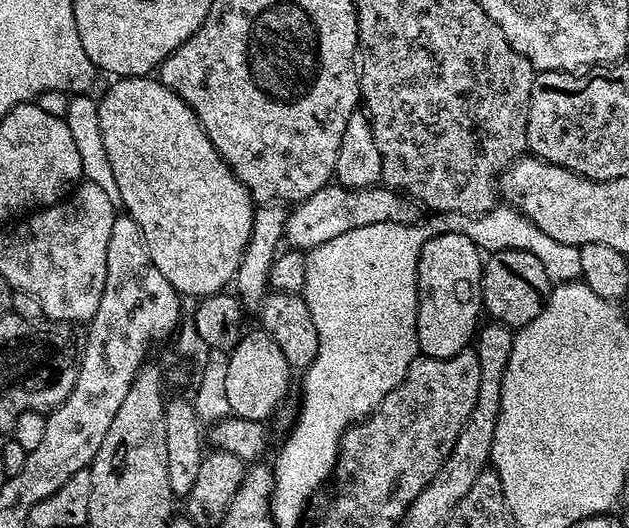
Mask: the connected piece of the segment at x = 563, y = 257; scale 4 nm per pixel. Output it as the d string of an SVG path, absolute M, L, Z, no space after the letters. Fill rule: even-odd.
M506 203L497 204L490 211L470 214L458 211L431 212L425 219L413 222L415 229L436 229L438 234L462 234L474 243L481 252L487 254L502 250L522 250L534 254L542 263L543 270L551 284L575 281L581 273L581 253L577 246L559 243L558 240L538 231L520 212Z

